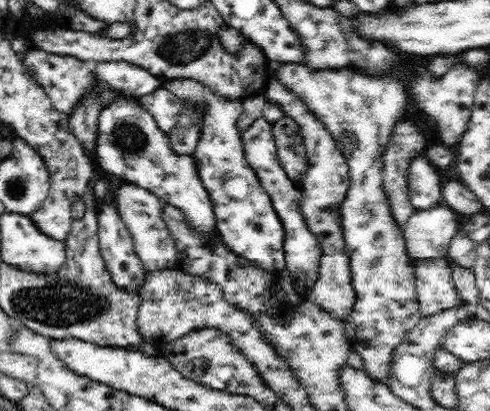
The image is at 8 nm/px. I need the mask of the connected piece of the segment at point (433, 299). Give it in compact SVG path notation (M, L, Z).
M446 256L436 257L427 260L415 260L416 276L416 298L422 317L434 317L435 314L442 313L443 310L459 308L460 305L466 307L459 295L452 278L452 268Z

